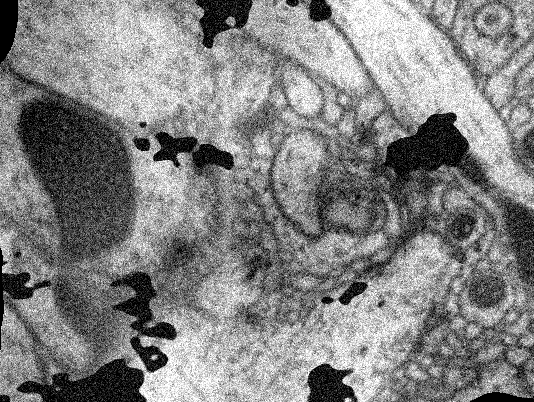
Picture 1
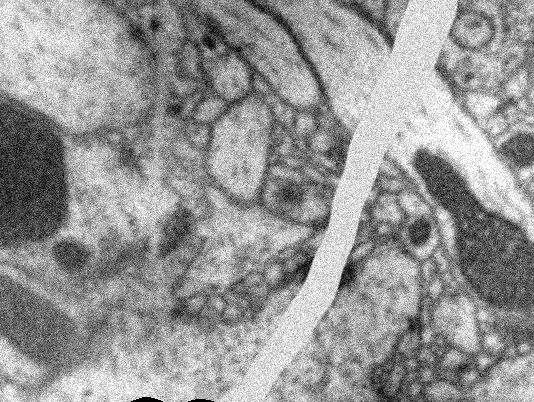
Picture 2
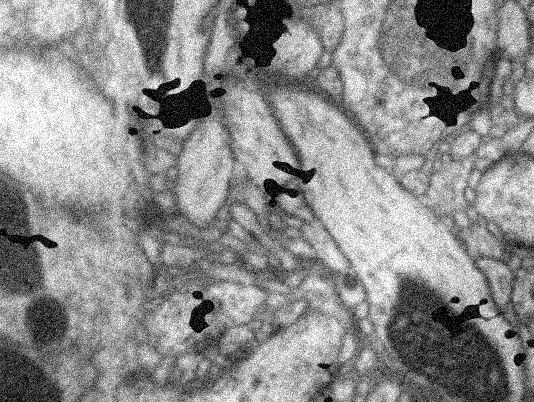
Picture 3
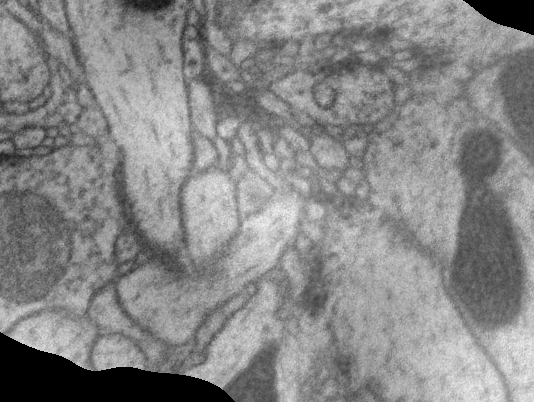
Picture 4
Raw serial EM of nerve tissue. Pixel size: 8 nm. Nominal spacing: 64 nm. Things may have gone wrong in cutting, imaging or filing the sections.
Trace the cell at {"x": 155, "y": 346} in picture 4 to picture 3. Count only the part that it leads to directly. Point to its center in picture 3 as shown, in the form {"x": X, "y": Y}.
{"x": 327, "y": 19}

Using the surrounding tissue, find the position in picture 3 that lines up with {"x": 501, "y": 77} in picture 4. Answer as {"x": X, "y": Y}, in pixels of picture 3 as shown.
{"x": 63, "y": 401}

